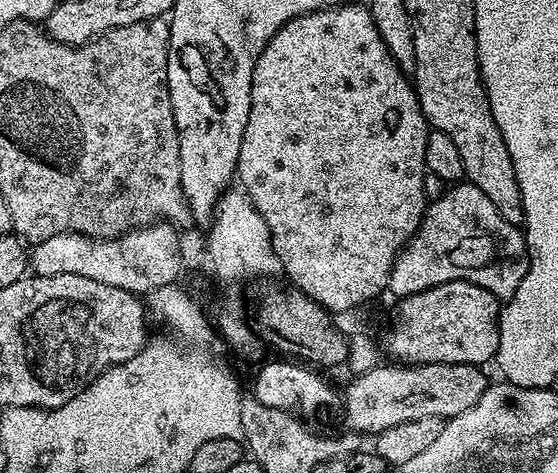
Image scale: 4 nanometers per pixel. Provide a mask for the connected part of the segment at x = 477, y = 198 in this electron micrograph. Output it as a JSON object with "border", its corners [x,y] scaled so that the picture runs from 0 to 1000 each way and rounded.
{"border":[[[826,383],[815,391],[805,393],[797,412],[789,412],[781,423],[769,427],[760,440],[760,465],[753,469],[753,482],[740,497],[738,507],[720,524],[717,539],[710,548],[710,556],[703,562],[703,575],[695,588],[695,615],[701,622],[710,622],[710,628],[726,624],[740,624],[742,619],[756,619],[772,607],[783,607],[787,598],[805,598],[815,590],[833,590],[837,598],[857,603],[864,611],[871,611],[880,624],[887,624],[891,632],[907,636],[914,628],[921,628],[921,619],[928,611],[928,603],[935,603],[935,586],[943,586],[946,575],[946,516],[943,497],[937,486],[921,476],[914,476],[914,467],[907,467],[907,459],[900,459],[892,450],[892,442],[885,442],[885,431],[880,429],[878,416],[871,416],[871,408],[864,408],[864,400],[857,400],[848,387]]]}

